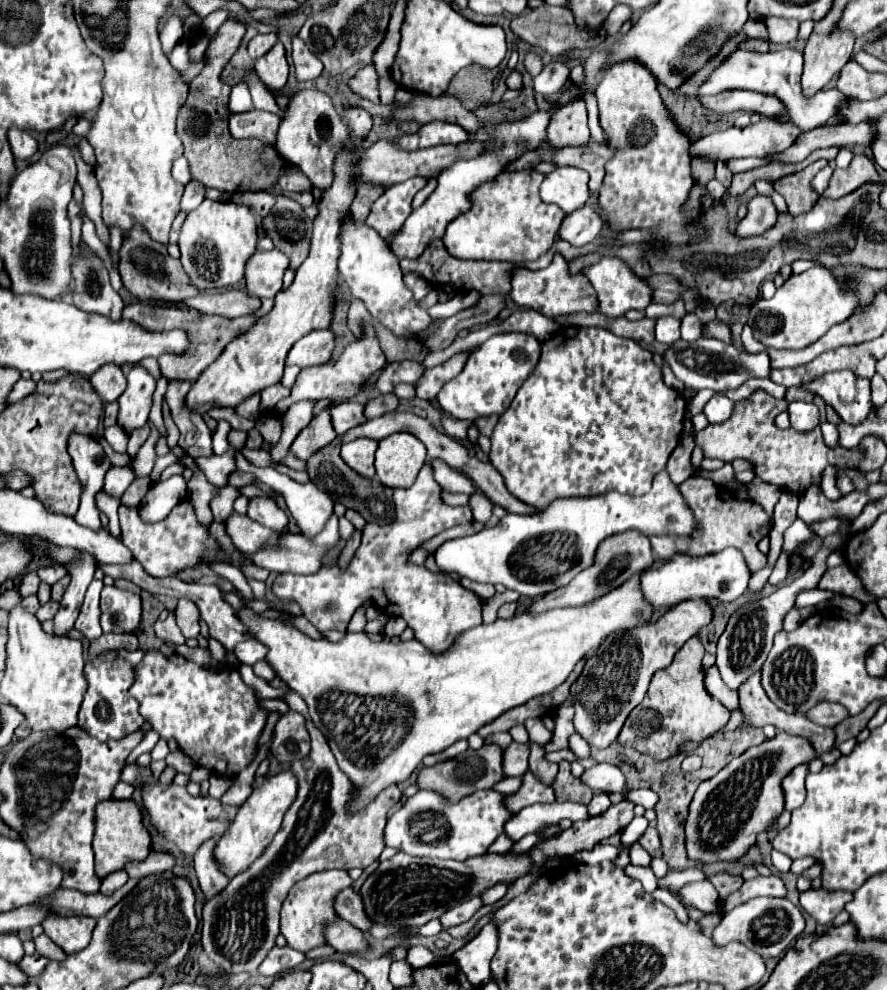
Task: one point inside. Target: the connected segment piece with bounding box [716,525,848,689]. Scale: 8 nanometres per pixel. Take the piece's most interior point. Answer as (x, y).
(742, 649)

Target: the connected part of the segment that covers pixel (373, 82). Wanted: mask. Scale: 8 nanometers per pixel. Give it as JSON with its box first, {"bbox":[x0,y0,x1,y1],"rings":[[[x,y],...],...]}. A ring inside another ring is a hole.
{"bbox":[348,65,378,103],"rings":[[[372,65],[360,67],[356,71],[356,75],[348,81],[348,85],[362,99],[378,103],[378,75],[376,75],[376,69]]]}

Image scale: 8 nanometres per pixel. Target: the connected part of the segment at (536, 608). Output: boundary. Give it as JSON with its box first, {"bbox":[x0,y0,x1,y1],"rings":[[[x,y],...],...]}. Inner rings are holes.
{"bbox":[526,531,654,615],"rings":[[[624,531],[624,533],[618,533],[618,535],[610,535],[598,545],[594,565],[580,571],[570,581],[570,585],[558,587],[554,591],[550,591],[548,595],[538,597],[526,611],[538,615],[542,611],[556,609],[556,607],[582,607],[582,603],[590,603],[590,601],[606,595],[606,591],[620,587],[626,579],[630,579],[630,575],[638,573],[642,567],[648,567],[652,561],[654,561],[654,555],[652,555],[652,549],[650,549],[650,541],[640,531]]]}

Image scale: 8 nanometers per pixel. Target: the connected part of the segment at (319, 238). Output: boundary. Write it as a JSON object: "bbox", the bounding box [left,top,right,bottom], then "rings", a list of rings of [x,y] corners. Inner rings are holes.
{"bbox":[186,153,354,413],"rings":[[[340,153],[334,165],[334,183],[330,189],[324,191],[320,201],[320,213],[314,219],[314,235],[312,247],[306,261],[298,267],[294,283],[276,295],[276,303],[272,311],[258,319],[258,323],[246,333],[236,337],[232,343],[226,345],[222,355],[192,383],[186,395],[186,407],[194,413],[208,413],[214,407],[238,407],[248,397],[264,391],[270,385],[276,385],[282,379],[284,371],[284,357],[290,347],[308,335],[312,329],[320,327],[326,329],[332,321],[332,301],[330,297],[338,293],[338,231],[340,221],[348,215],[350,203],[354,199],[352,179],[352,155]]]}

